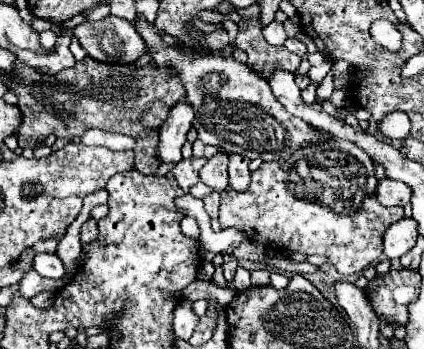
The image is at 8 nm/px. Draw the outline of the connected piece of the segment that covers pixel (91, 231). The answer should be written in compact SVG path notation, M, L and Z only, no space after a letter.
M89 219L81 227L81 243L93 243L97 239L97 221Z

